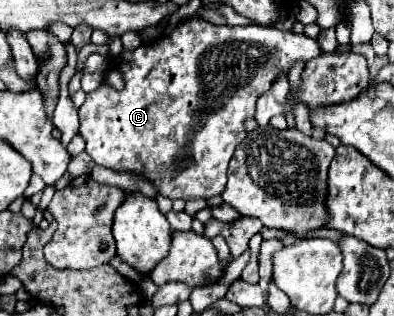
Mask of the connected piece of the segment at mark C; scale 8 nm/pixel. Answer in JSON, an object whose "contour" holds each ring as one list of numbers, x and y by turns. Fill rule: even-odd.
{"contour":[[189,19,185,23,179,23,167,37,159,37,155,41,149,41,149,43,143,43,141,47,137,49,123,49,119,53,119,57,115,57,111,61,111,65,115,69,119,69,119,73,123,75,123,83,125,87,121,91,115,91,107,81,87,93,87,99,85,103,79,107,79,121,81,121,81,127,79,127,79,135,85,139,87,147,85,151,89,153,89,157,101,165,101,167,107,167,107,169,113,169,117,173,137,173,145,179,149,179,157,193,163,195,163,197,169,197,171,201,175,199,183,199,183,201,193,201,193,199,209,199,213,195,221,195,223,189,225,189,225,183,227,183,227,165,233,157,233,151,235,147,247,137,247,129,245,129,245,121,249,117,255,117,255,101,257,97,267,91,267,87,271,87,271,83,277,79,279,73,287,73,291,69,291,65,295,61,309,61,313,57,319,57,323,51,319,49,317,41,315,39,309,39,305,37,303,33,295,33,295,31,281,31,277,27,263,27,263,25,247,25,247,27,231,27,231,25,213,25,205,19]]}

